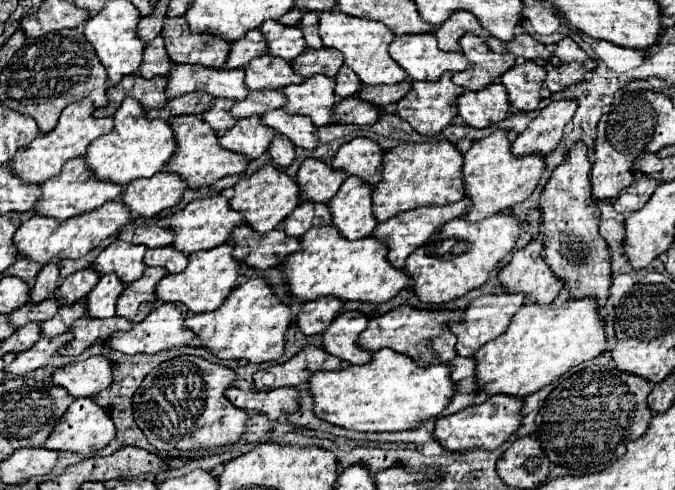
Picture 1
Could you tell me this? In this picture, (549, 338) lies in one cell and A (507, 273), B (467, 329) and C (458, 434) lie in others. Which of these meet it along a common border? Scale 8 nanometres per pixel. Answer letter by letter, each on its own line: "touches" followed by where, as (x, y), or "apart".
A: touches (542, 304)
B: touches (502, 333)
C: touches (507, 395)

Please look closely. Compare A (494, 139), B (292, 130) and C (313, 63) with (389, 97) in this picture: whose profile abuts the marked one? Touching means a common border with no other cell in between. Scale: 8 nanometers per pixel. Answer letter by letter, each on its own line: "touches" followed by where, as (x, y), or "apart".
A: apart
B: apart
C: apart

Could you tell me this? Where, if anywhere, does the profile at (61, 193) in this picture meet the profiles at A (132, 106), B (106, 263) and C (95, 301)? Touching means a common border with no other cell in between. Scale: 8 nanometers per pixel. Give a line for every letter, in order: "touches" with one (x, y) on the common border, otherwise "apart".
A: touches (100, 179)
B: apart
C: apart

